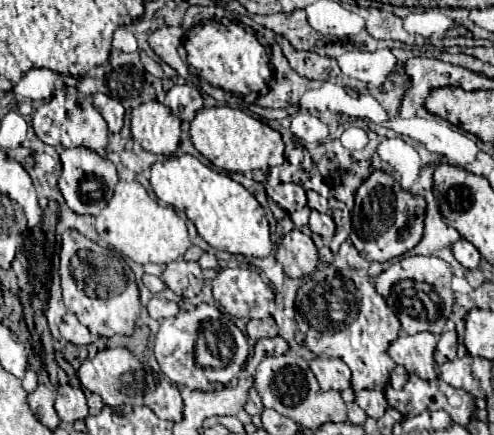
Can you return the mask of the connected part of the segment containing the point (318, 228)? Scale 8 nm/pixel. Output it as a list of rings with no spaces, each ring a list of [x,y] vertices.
[[[313,210],[309,216],[309,228],[311,228],[311,232],[321,234],[325,240],[331,240],[336,231],[336,224],[327,214]]]

